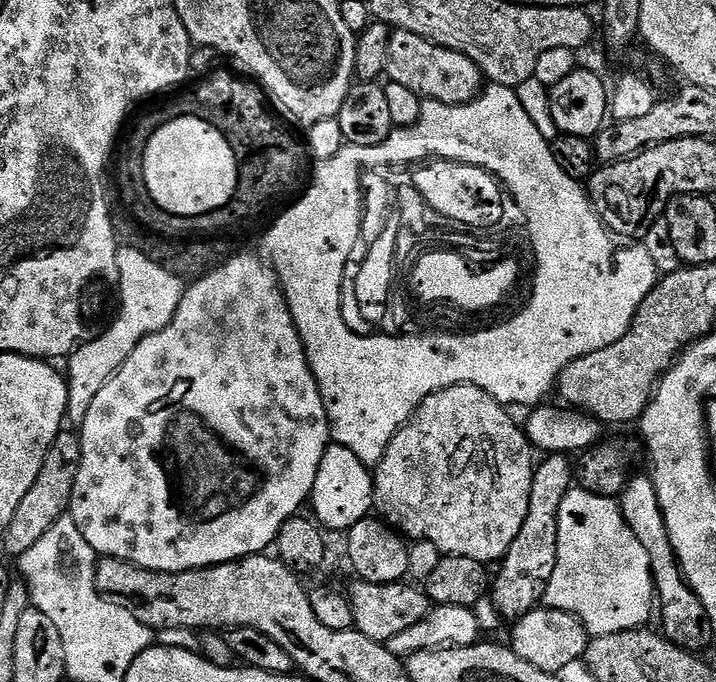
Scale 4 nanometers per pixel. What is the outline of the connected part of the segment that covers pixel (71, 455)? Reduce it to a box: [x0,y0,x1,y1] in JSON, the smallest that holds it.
[2,430,82,558]

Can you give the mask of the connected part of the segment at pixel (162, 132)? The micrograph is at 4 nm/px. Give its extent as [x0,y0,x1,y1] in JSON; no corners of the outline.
[144,115,238,212]

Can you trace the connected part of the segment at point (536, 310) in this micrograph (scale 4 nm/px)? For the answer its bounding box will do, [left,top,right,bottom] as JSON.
[263,77,658,466]

